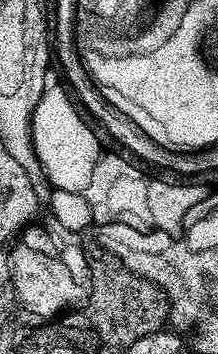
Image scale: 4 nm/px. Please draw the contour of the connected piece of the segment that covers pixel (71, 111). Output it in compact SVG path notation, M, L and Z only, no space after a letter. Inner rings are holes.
M39 89L43 101L37 111L35 123L35 140L37 141L37 157L45 169L45 177L51 182L52 188L65 193L77 193L85 197L92 208L99 209L102 203L114 204L117 197L125 197L127 186L133 185L133 180L127 177L120 178L109 187L101 185L93 187L93 197L87 193L87 161L97 159L101 153L109 153L101 141L101 120L97 119L85 105L71 105L67 103L65 95L59 95L49 89Z

